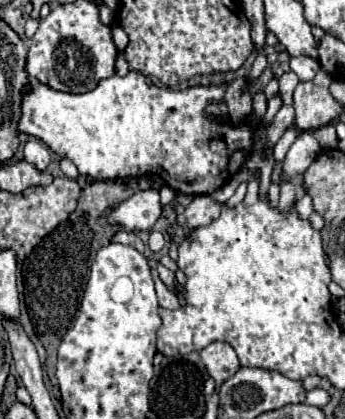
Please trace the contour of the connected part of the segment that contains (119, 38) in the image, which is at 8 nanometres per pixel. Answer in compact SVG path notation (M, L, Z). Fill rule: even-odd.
M112 26L112 39L119 51L124 51L129 43L127 33L120 26Z

